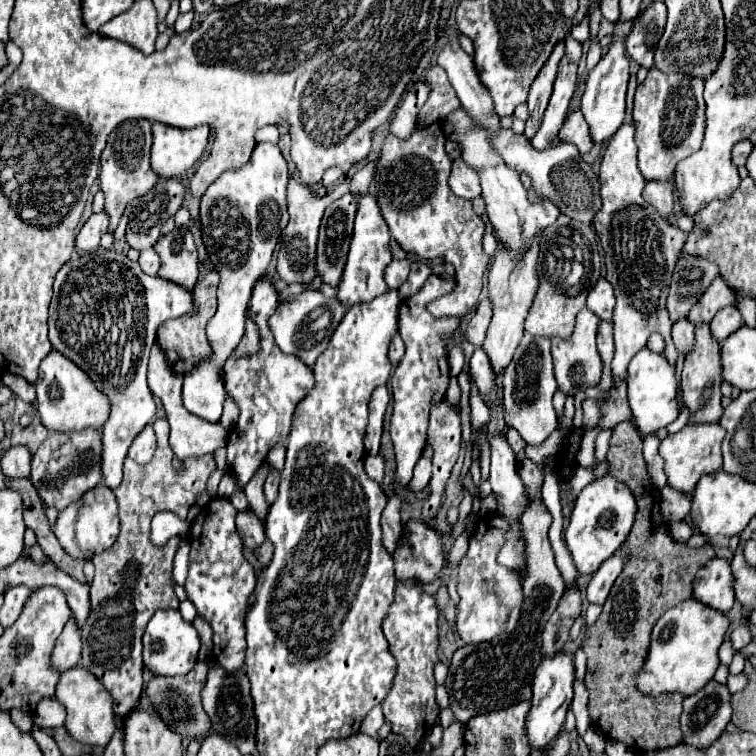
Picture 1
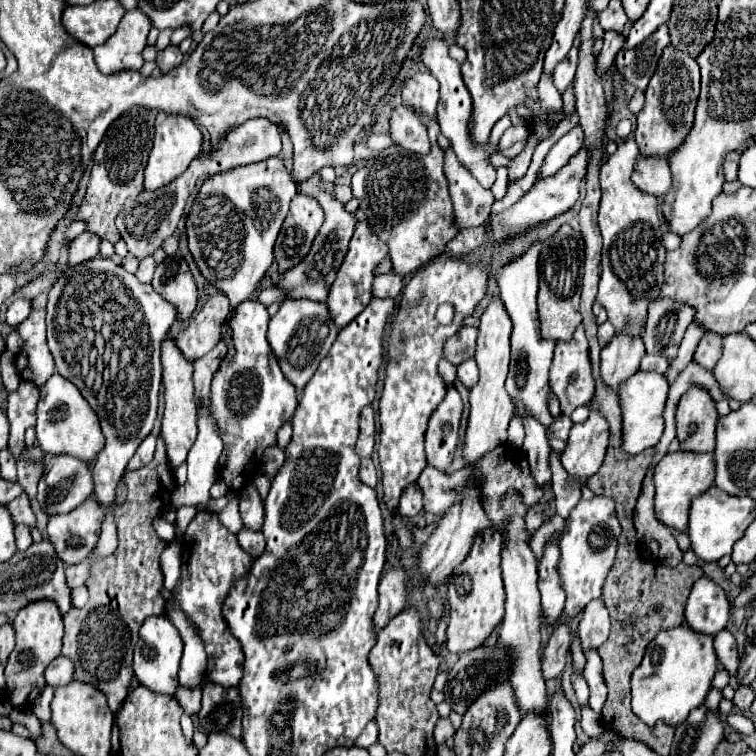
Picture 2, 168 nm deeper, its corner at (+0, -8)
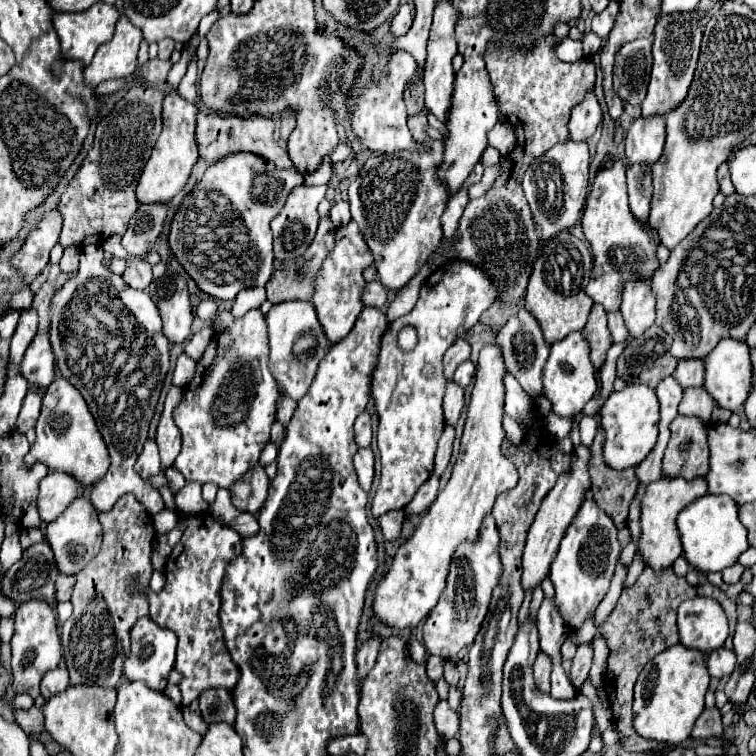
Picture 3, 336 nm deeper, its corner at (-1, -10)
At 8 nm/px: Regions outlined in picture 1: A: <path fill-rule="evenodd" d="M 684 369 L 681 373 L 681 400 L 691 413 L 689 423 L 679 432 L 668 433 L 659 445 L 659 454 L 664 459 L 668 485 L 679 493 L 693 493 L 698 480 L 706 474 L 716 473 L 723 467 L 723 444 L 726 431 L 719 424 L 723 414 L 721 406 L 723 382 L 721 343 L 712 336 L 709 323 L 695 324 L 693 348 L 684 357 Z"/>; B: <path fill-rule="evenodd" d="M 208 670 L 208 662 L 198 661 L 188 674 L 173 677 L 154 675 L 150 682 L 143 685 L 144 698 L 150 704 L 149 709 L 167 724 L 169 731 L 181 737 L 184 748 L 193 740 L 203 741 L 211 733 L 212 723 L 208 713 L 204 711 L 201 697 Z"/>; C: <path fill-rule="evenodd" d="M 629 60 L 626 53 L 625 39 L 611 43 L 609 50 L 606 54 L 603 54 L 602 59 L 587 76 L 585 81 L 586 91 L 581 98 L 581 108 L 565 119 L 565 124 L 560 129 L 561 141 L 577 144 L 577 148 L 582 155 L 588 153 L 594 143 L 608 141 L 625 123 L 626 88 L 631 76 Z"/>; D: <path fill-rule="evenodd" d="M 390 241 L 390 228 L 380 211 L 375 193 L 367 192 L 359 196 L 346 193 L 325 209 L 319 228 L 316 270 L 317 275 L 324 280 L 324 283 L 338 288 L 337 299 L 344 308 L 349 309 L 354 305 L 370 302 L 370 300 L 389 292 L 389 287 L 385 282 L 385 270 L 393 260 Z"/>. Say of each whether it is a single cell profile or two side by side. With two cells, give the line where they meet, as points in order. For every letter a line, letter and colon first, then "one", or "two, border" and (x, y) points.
A: two, border (689, 422), (704, 422), (718, 422)
B: one
C: two, border (580, 109), (587, 123), (589, 136), (593, 143)
D: two, border (358, 196), (355, 201), (349, 249), (337, 287)

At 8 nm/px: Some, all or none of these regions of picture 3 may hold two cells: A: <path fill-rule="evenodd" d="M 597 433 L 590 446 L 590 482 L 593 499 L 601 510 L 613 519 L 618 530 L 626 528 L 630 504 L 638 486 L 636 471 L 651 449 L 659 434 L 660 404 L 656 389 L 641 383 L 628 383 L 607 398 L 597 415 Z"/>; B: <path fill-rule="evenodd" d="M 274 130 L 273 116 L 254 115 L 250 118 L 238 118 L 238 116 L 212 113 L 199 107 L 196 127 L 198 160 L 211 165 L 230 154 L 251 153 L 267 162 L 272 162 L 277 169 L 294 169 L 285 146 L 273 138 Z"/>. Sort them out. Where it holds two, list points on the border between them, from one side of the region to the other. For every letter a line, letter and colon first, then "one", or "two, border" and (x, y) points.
A: two, border (598, 422), (604, 430), (604, 461), (615, 469), (630, 465), (636, 467)
B: one

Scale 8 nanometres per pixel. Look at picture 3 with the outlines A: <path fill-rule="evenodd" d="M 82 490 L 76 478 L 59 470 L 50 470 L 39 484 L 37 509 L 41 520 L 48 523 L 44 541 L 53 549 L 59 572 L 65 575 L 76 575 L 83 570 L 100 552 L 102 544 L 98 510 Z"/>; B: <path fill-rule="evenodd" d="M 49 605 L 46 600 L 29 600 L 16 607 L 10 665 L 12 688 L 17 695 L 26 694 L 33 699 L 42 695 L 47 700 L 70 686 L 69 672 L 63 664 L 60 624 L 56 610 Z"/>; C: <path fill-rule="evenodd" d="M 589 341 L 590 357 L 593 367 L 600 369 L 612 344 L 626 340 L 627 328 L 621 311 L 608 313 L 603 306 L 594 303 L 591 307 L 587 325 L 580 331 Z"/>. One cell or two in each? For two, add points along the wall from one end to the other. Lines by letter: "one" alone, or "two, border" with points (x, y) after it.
A: two, border (82, 493), (65, 509), (48, 523)
B: two, border (62, 664), (50, 669), (41, 678), (39, 684), (41, 694)
C: two, border (608, 313), (607, 328), (612, 343)

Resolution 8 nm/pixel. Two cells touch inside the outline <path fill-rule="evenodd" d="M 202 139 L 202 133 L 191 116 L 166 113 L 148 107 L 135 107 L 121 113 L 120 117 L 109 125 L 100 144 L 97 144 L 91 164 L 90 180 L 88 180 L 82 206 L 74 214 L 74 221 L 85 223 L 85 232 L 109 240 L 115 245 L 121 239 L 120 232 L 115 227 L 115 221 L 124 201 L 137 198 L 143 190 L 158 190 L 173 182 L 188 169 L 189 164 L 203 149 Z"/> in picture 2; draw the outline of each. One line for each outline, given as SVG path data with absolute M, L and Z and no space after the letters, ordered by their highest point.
M148 107L128 109L112 121L100 144L97 144L82 206L74 214L74 221L85 223L85 232L109 240L114 245L121 239L115 221L124 201L137 198L144 190L144 171L154 143L157 114L157 110Z
M158 111L155 121L155 138L144 171L144 190L154 191L173 182L188 169L192 160L203 149L203 136L191 116Z

